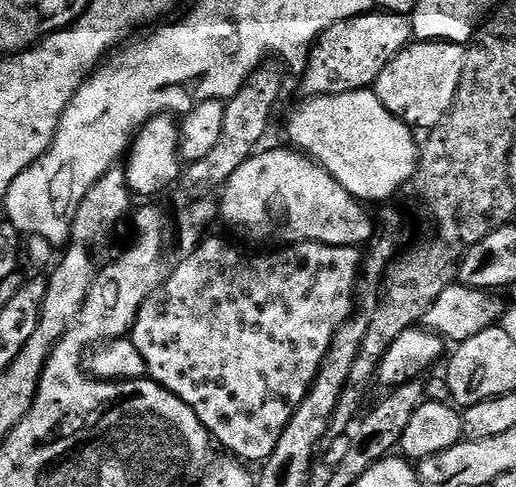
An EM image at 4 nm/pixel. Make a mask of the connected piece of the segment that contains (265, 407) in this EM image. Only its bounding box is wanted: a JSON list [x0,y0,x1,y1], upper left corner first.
[131,237,363,464]

